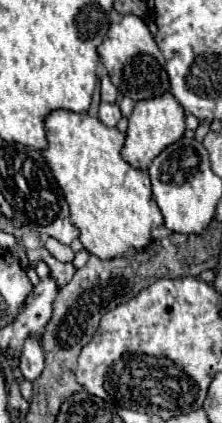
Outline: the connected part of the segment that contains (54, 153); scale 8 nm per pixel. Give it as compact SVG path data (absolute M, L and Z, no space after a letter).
M55 109L45 117L45 133L47 147L41 151L47 165L51 165L51 173L55 173L55 181L63 189L67 197L67 205L71 211L71 223L81 231L83 247L103 259L123 257L127 249L145 249L151 243L151 231L163 225L163 215L153 199L151 181L147 171L131 167L121 157L121 147L125 143L125 135L115 127L103 125L97 117L89 117L87 113L73 113L65 109Z

